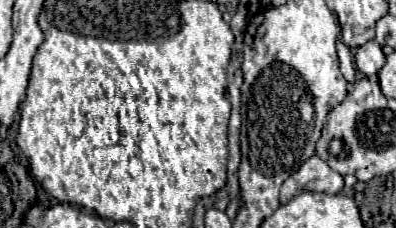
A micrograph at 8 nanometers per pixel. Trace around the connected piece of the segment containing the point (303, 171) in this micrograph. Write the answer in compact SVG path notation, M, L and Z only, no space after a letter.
M313 155L307 159L281 187L281 203L291 201L301 191L317 191L317 193L339 193L343 189L343 177L329 169L329 165Z

